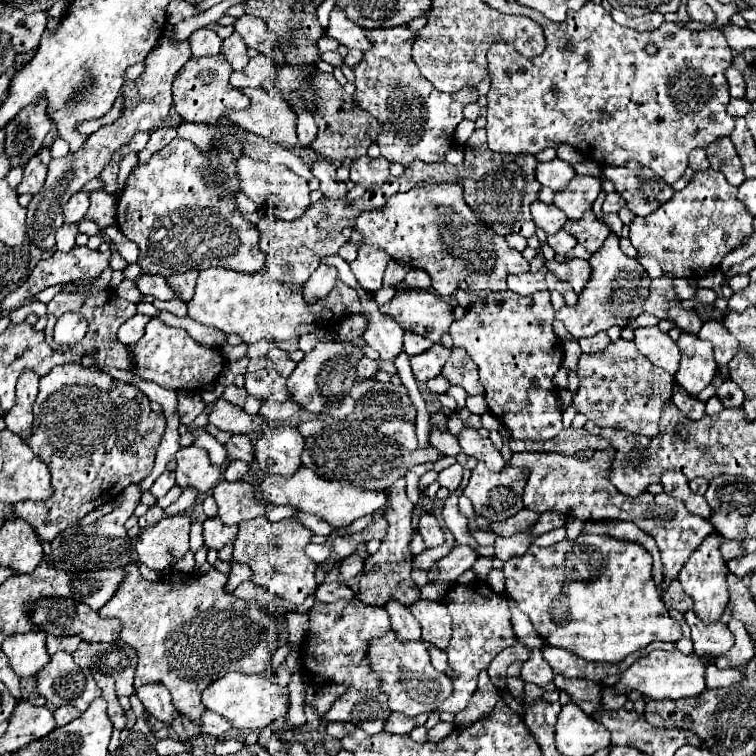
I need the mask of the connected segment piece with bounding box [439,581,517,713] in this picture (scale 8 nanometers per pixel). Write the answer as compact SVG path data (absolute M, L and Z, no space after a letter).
M473 581L469 585L451 585L443 603L449 609L449 615L453 617L453 639L445 651L449 655L449 667L457 673L457 677L453 677L453 695L445 703L441 703L439 711L459 713L465 709L465 705L477 689L479 671L487 669L493 657L505 647L513 645L517 637L509 619L511 611L507 597L497 595L485 581Z

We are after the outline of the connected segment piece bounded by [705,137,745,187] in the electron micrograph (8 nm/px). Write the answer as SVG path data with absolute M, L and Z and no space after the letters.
M729 137L727 139L717 139L705 151L707 151L707 161L709 161L711 169L721 171L729 179L731 185L739 187L745 181L739 155L737 155Z

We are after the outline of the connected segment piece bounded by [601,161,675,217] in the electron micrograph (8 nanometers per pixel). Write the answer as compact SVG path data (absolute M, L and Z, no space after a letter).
M629 161L619 167L601 167L601 175L615 185L615 191L625 199L627 209L637 217L647 217L657 211L675 193L671 185L663 183L659 175L649 167L641 167L637 161Z

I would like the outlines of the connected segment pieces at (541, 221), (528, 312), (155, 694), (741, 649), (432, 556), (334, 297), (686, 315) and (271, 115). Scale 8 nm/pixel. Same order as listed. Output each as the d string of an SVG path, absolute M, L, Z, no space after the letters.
M539 199L535 203L531 203L531 213L533 213L535 225L541 227L549 235L557 233L565 225L565 221L567 221L567 215L563 211L559 211L559 207L545 205Z
M497 291L477 299L465 317L449 327L453 343L463 347L479 367L489 411L499 417L515 439L545 441L561 431L559 391L553 377L563 361L563 345L553 335L553 319L549 291L531 297Z
M155 683L149 687L139 687L137 689L137 697L141 699L141 703L145 705L145 709L157 719L163 721L165 725L171 725L175 719L175 707L173 707L173 699L171 693L167 691L167 687Z
M731 619L729 621L729 629L735 635L735 645L723 653L721 657L717 657L715 665L719 669L727 669L727 667L743 667L743 663L747 663L747 659L751 659L755 655L755 645L751 635L747 633L743 621L739 619Z
M454 541L453 545L447 545L447 542L443 545L435 548L429 548L422 554L415 556L412 561L412 566L415 568L429 570L436 561L446 556L455 546L457 542Z
M211 267L201 271L199 279L197 279L197 289L195 289L195 297L191 299L189 307L189 317L203 323L203 325L213 325L215 329L223 331L225 335L229 333L237 333L245 339L245 343L257 343L261 339L269 339L273 341L279 349L291 353L297 351L299 345L299 327L307 325L307 323L339 323L351 315L363 315L367 317L367 313L363 311L361 303L359 303L359 295L357 289L341 283L337 279L335 287L321 299L315 299L313 307L307 307L307 301L303 299L303 285L287 285L287 283L279 283L275 279L269 279L269 273L241 273L241 271L233 271L233 269L225 269L225 267Z
M673 301L671 303L671 311L669 311L669 319L677 323L679 329L691 333L691 335L697 335L699 333L699 327L703 325L701 319L695 315L695 311L685 311L681 307L681 301Z
M239 89L245 93L251 103L237 111L229 109L227 117L239 125L241 129L255 133L259 137L265 137L273 143L287 145L287 147L297 147L297 133L295 133L295 123L297 117L289 109L289 103L285 97L281 97L279 91L267 91L267 89Z

